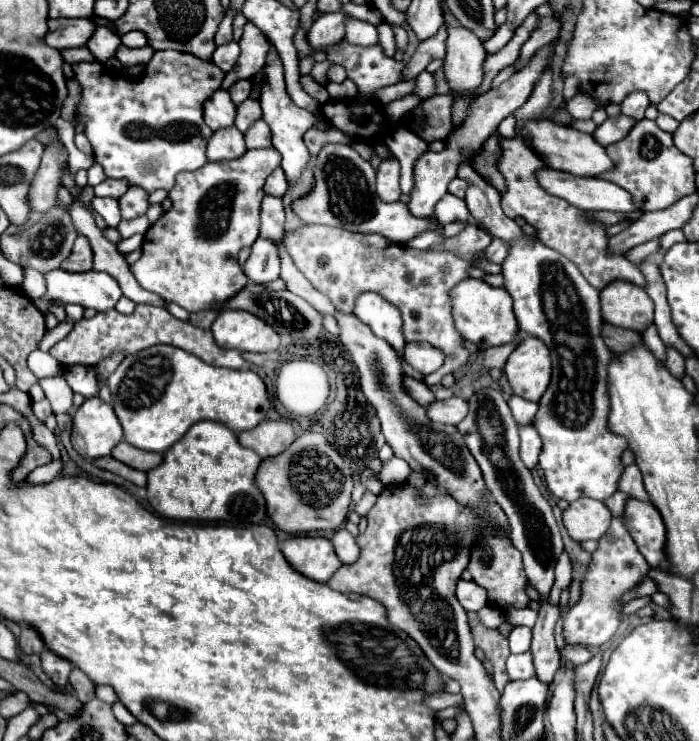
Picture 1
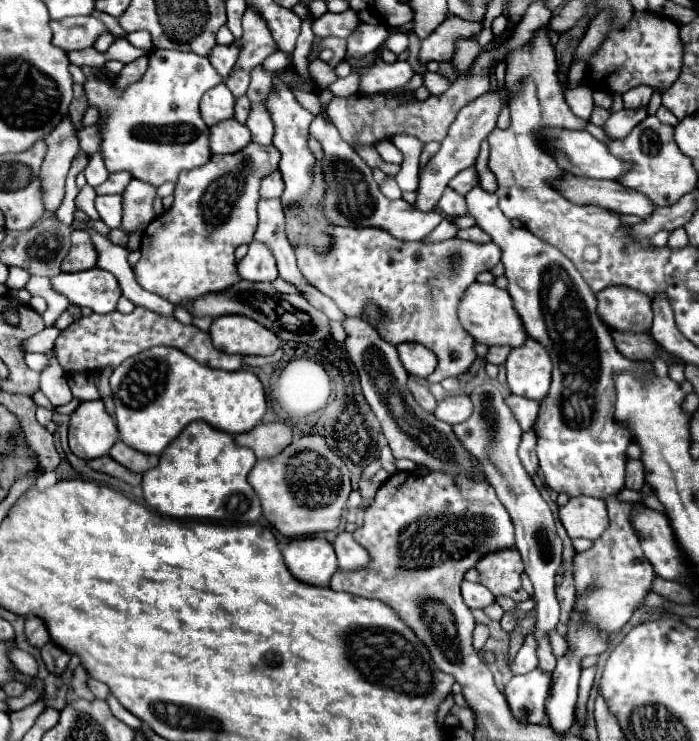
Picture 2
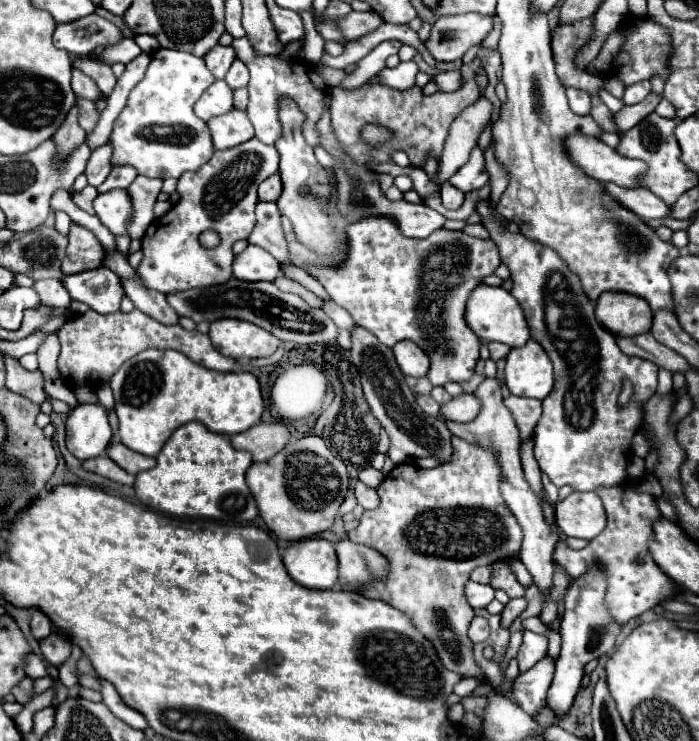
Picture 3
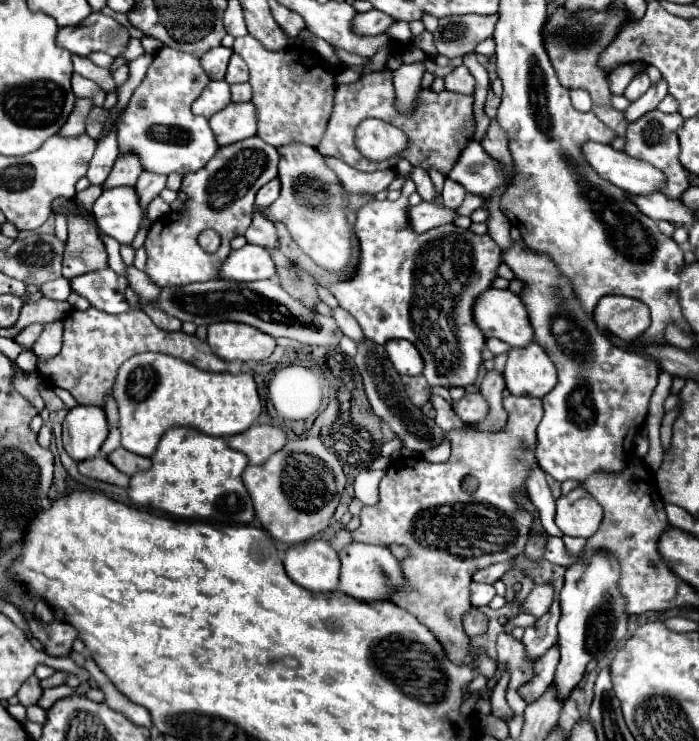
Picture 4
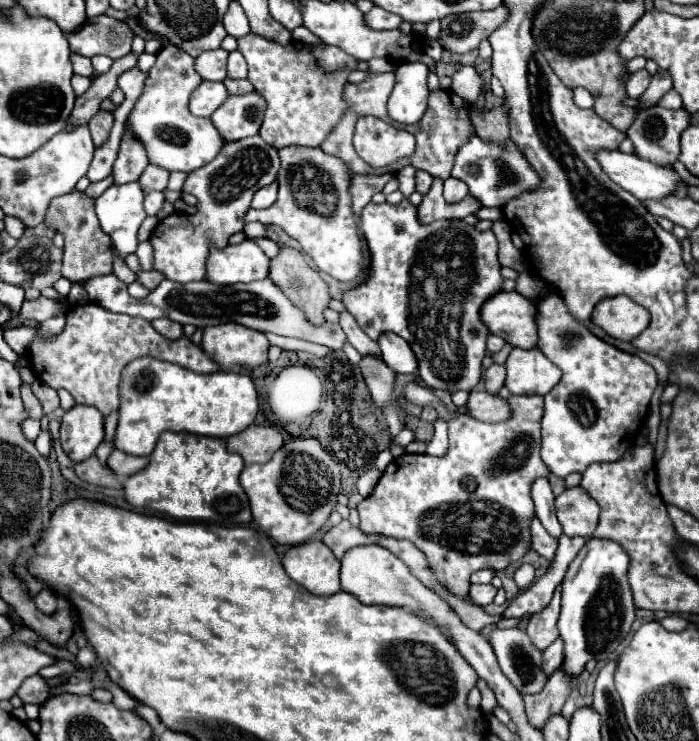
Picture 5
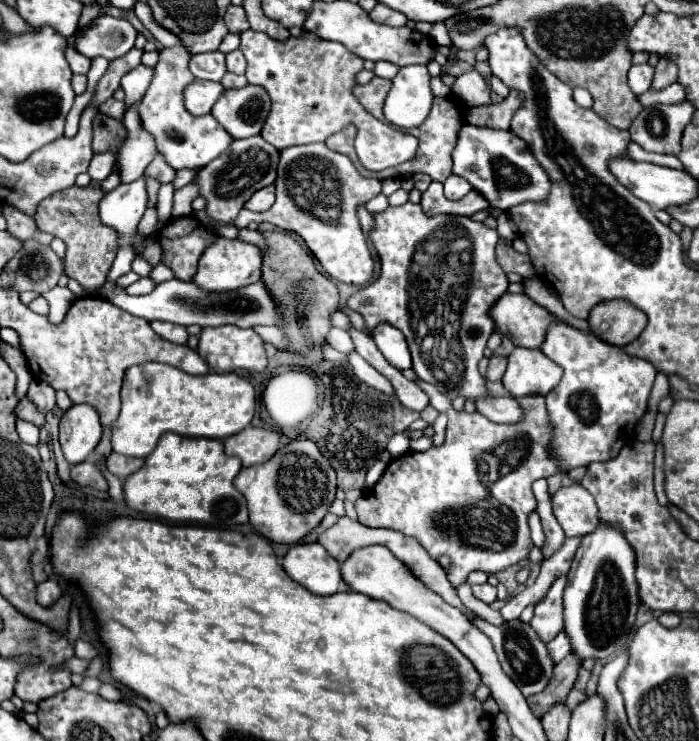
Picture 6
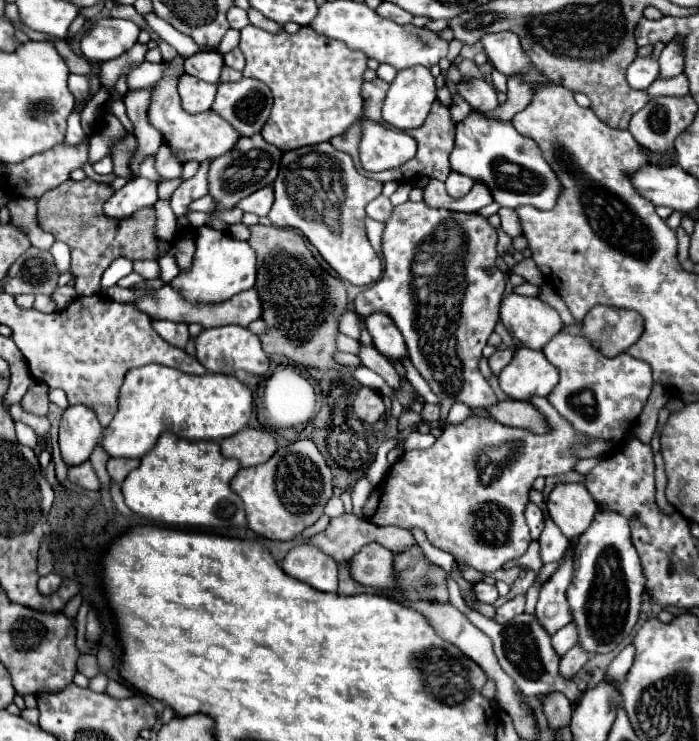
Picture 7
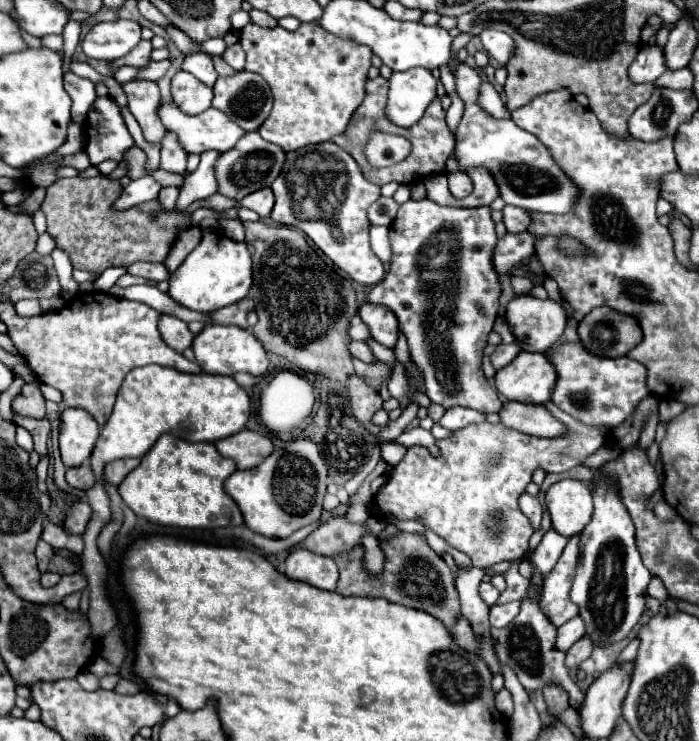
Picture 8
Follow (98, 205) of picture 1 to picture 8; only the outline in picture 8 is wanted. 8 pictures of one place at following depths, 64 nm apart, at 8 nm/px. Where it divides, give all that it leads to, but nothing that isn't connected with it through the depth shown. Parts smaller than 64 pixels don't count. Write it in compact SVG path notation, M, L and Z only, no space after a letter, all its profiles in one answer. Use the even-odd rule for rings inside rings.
M142 176L142 178L138 178L138 180L132 180L132 182L124 188L124 192L122 192L122 196L118 198L118 202L114 204L114 208L116 208L116 210L124 210L124 208L142 204L142 202L148 202L148 200L152 200L152 198L158 196L160 188L162 188L162 186L160 186L152 176ZM108 268L108 270L102 272L100 278L94 282L94 288L100 290L100 292L108 292L122 274L126 274L126 268Z

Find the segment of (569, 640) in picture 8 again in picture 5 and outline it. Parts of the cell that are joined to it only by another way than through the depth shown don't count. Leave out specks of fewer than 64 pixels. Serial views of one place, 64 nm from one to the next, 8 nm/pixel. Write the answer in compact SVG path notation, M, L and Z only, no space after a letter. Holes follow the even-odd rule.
M554 640L554 644L544 650L544 670L548 672L548 676L550 676L550 672L554 672L564 662L564 646L562 644L564 642Z

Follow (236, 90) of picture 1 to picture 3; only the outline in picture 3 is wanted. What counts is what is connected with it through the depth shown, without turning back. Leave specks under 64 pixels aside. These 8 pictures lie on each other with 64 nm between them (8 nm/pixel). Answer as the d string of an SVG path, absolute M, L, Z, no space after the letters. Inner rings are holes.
M236 58L236 60L232 62L232 66L230 66L230 70L228 70L228 74L226 74L224 80L228 82L230 88L246 86L246 84L248 84L248 68L246 68L246 64Z

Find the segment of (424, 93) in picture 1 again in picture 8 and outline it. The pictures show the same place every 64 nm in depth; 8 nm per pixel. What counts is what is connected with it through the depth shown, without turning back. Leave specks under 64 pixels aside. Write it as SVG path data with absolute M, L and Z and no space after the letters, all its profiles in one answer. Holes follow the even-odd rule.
M484 82L480 86L480 104L484 106L484 110L488 114L492 114L494 118L510 118L510 112L506 108L506 104L502 102L500 92L496 90L496 86L492 86L490 82Z

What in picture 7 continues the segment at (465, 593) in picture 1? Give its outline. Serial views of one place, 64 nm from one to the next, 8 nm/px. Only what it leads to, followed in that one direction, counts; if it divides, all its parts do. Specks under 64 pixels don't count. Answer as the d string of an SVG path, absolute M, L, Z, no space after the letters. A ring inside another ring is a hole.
M478 582L476 588L474 588L474 592L476 592L476 598L478 598L480 602L494 604L494 602L498 600L498 590L496 590L496 586L486 584L486 582Z

